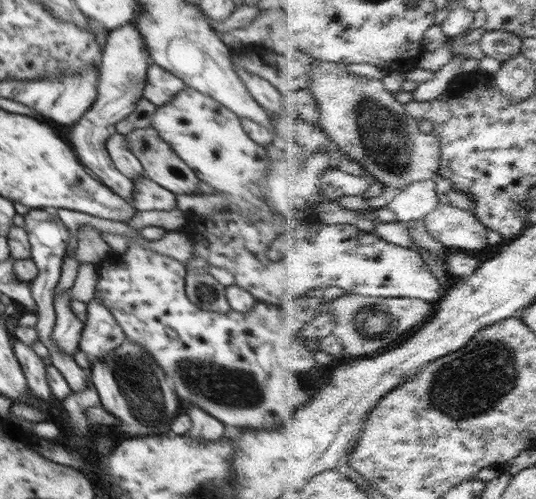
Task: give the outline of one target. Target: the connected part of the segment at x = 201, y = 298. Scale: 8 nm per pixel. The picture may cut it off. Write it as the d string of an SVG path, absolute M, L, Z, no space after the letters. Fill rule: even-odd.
M191 265L186 267L187 297L203 311L213 313L229 313L232 311L226 296L226 287L215 277L211 276L207 268L197 268Z

